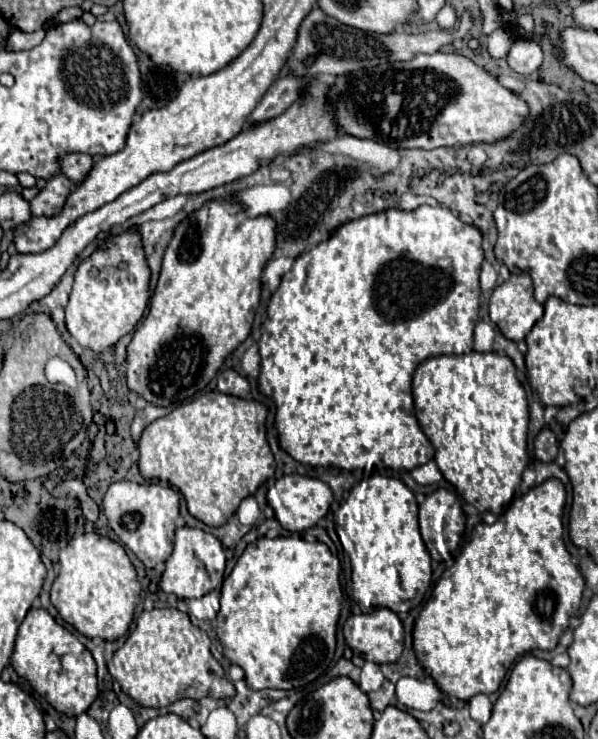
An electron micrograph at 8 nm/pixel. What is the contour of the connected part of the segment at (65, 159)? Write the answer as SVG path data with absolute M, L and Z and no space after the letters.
M67 153L59 157L59 165L61 171L73 181L73 183L81 183L85 179L85 175L91 169L91 155L83 155L83 153Z

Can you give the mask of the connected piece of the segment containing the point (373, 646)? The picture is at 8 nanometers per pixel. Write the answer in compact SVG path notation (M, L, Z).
M389 609L353 614L343 625L347 645L373 663L395 663L403 651L403 625Z

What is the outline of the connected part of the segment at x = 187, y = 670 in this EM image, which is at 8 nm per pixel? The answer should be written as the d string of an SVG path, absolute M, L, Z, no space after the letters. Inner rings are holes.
M177 609L143 611L137 619L135 631L127 637L125 645L115 651L107 663L111 677L143 707L167 707L179 699L231 699L235 687L227 681L223 667L209 651L211 641L207 633L193 627L187 613Z

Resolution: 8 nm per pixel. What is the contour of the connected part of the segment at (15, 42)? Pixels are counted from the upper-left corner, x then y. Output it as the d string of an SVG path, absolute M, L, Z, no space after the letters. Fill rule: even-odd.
M41 27L39 31L33 33L23 33L23 31L13 31L7 39L9 39L9 49L33 49L35 45L39 45L43 41L47 33L47 27Z

